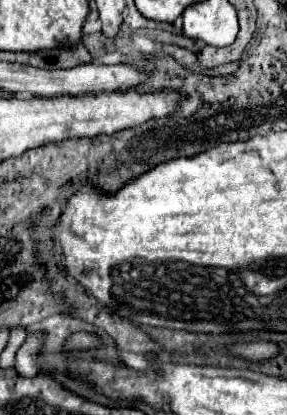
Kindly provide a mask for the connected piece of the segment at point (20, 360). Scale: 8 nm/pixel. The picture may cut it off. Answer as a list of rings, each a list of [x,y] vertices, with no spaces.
[[[43,332],[29,334],[29,338],[17,350],[17,358],[15,358],[15,370],[19,376],[25,376],[25,378],[37,376],[37,370],[39,370],[37,358],[41,356],[43,346],[45,346],[45,334]]]

